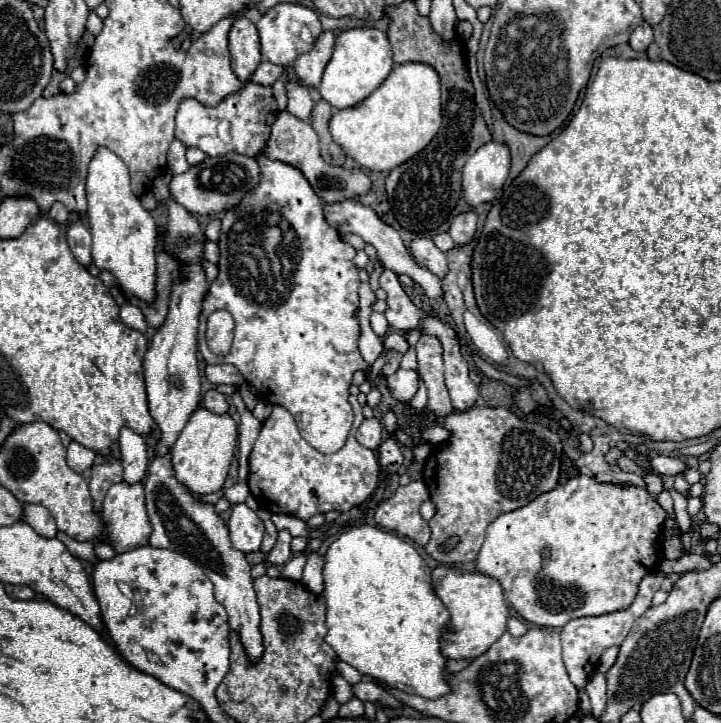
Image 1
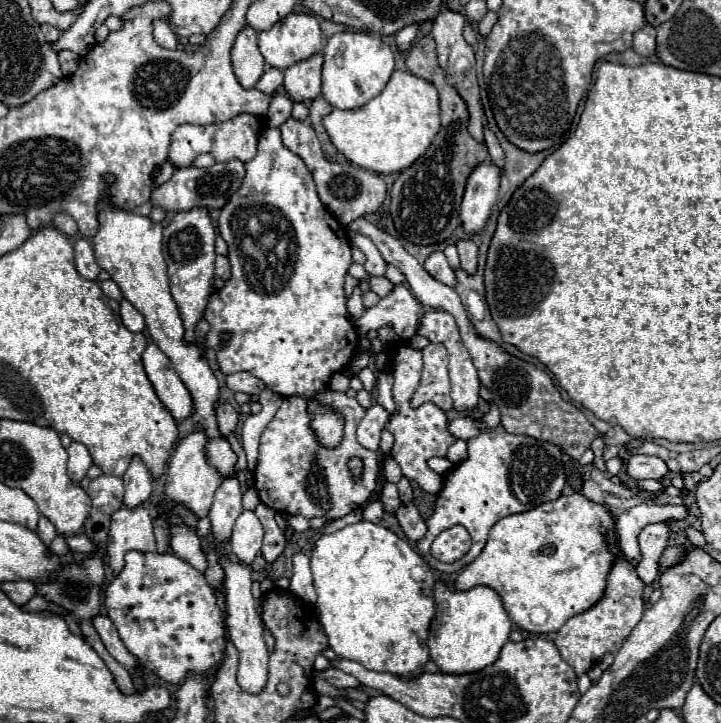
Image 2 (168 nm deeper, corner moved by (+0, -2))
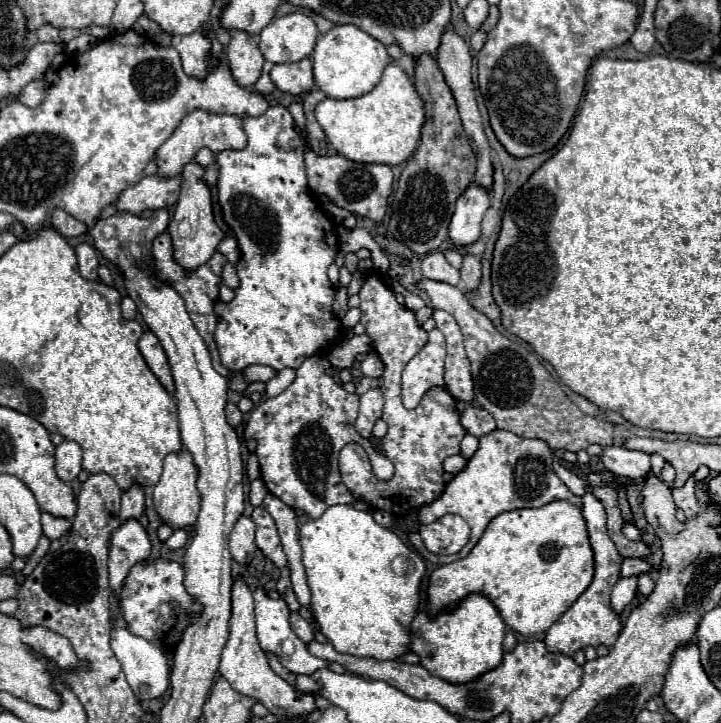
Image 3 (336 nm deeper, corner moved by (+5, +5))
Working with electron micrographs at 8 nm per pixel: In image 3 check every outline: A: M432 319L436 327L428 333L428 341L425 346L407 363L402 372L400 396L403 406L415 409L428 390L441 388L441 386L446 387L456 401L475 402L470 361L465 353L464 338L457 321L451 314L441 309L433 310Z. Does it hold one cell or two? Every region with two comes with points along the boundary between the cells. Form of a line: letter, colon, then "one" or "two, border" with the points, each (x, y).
A: two, border (436, 327), (445, 339), (445, 357), (443, 362), (445, 386)

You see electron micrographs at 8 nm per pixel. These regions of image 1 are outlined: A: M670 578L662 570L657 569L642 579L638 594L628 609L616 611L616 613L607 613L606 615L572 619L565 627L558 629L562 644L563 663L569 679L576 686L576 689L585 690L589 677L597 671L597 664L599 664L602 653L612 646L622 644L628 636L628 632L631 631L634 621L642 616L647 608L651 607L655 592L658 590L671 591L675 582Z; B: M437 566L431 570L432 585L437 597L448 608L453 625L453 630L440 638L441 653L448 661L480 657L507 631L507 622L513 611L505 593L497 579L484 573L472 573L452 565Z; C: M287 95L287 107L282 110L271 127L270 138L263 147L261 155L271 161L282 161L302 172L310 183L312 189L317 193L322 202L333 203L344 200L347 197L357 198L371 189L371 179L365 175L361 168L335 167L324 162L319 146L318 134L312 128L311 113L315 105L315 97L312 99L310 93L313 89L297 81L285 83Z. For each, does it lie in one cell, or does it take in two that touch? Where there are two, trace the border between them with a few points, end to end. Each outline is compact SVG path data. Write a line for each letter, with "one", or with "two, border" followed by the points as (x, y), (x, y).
A: one
B: one
C: two, border (285, 110), (293, 116), (310, 120)

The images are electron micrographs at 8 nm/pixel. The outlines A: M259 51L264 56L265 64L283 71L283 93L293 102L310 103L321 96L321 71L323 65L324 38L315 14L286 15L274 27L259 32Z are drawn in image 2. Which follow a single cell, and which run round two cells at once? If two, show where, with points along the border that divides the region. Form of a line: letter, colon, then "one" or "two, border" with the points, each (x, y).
A: two, border (321, 53), (317, 52), (298, 62), (294, 62), (283, 72)

